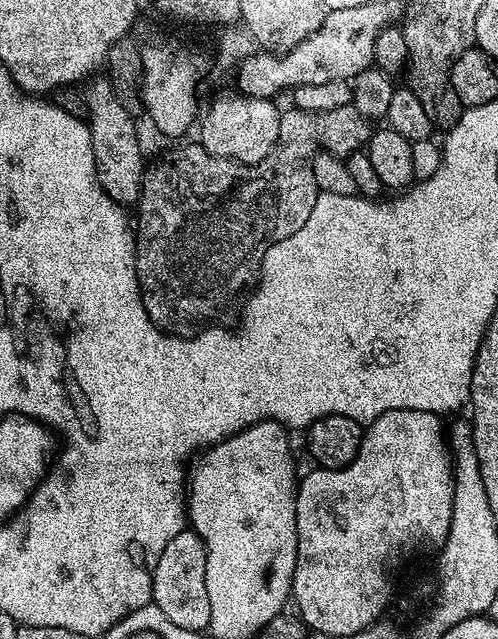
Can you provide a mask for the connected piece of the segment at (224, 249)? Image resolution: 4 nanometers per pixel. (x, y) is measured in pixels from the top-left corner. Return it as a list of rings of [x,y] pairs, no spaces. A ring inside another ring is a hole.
[[[344,104],[338,108],[332,108],[326,112],[305,112],[302,108],[296,106],[290,107],[290,112],[287,110],[281,112],[281,125],[279,126],[279,138],[277,139],[277,145],[270,150],[268,157],[261,161],[259,164],[254,164],[252,166],[239,166],[235,160],[224,160],[218,156],[212,156],[205,147],[199,142],[193,142],[193,144],[185,144],[182,148],[173,148],[169,153],[166,154],[162,160],[157,160],[148,165],[145,169],[145,177],[141,179],[141,197],[137,199],[135,205],[135,211],[137,211],[137,220],[135,216],[135,243],[137,245],[137,280],[141,283],[141,295],[145,297],[145,309],[149,312],[149,315],[154,324],[158,328],[164,330],[166,333],[172,334],[174,336],[189,336],[190,334],[196,333],[198,330],[204,330],[210,326],[229,326],[238,319],[239,309],[243,304],[243,297],[250,291],[251,285],[258,279],[259,273],[261,271],[261,263],[263,258],[267,254],[267,250],[273,243],[277,240],[282,240],[287,238],[295,230],[299,230],[299,226],[303,226],[303,222],[307,222],[307,217],[311,215],[311,210],[315,206],[315,202],[318,198],[317,183],[315,182],[315,174],[313,173],[313,158],[318,155],[319,150],[324,150],[328,155],[334,158],[348,158],[353,155],[354,152],[362,151],[368,145],[369,138],[371,135],[371,122],[363,114],[359,114],[359,110],[355,110],[355,106],[352,104]]]

